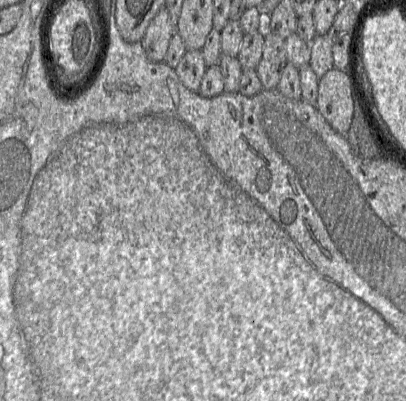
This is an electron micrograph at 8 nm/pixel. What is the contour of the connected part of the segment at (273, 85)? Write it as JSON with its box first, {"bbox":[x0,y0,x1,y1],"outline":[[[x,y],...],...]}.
{"bbox":[256,30,287,89],"outline":[[[265,30],[263,55],[256,68],[264,89],[277,89],[287,63],[285,38],[274,32],[266,32]]]}

